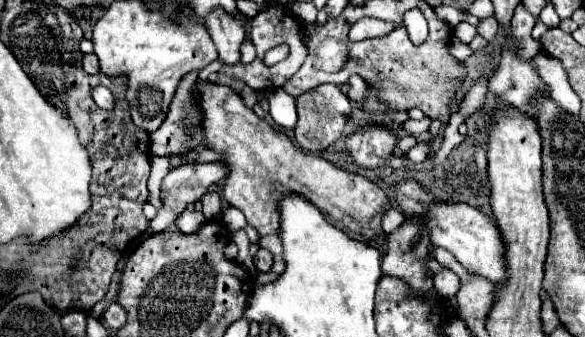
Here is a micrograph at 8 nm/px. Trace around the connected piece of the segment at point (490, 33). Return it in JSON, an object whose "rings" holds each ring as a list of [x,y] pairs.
{"rings":[[[483,18],[477,26],[477,34],[483,36],[487,42],[491,42],[497,36],[497,28],[499,28],[499,22],[495,18]]]}

